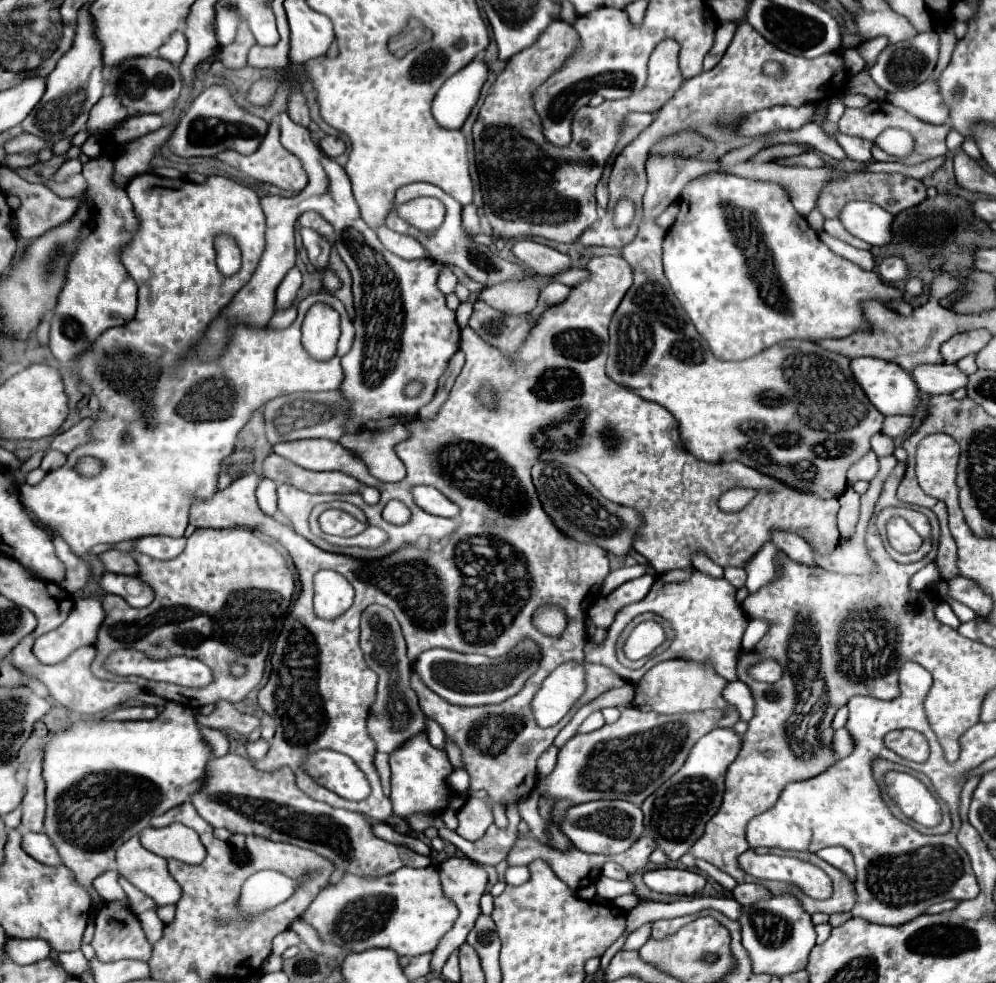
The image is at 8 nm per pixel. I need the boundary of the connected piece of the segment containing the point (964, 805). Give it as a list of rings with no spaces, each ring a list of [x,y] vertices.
[[[972,777],[972,779],[968,779],[968,781],[966,781],[966,785],[962,787],[962,801],[960,801],[960,817],[962,817],[962,819],[966,819],[966,815],[968,815],[970,797],[972,797],[974,787],[978,785],[978,779],[980,779],[980,777]]]

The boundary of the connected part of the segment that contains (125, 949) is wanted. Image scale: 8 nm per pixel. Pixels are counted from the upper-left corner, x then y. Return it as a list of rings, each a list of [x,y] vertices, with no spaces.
[[[110,901],[100,907],[96,913],[96,933],[92,939],[92,947],[96,951],[96,957],[104,963],[120,961],[120,959],[136,959],[136,961],[150,961],[152,957],[152,945],[148,943],[144,929],[138,921],[138,917],[130,909],[130,901]]]

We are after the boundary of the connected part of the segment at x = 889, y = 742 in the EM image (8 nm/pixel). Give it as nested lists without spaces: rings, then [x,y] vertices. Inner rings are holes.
[[[902,729],[902,731],[892,731],[886,735],[884,739],[886,747],[892,749],[894,753],[898,753],[900,757],[904,759],[910,759],[910,761],[916,761],[916,763],[922,763],[928,759],[928,743],[926,739],[912,731],[912,729]]]

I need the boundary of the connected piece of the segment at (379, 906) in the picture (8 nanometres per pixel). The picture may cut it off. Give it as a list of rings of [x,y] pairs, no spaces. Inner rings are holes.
[[[434,865],[426,869],[412,869],[412,867],[400,867],[398,871],[384,875],[384,877],[374,877],[374,879],[362,879],[354,875],[344,875],[340,883],[322,889],[316,899],[310,903],[310,907],[302,913],[304,921],[308,921],[322,937],[326,943],[340,945],[350,951],[366,951],[372,947],[386,947],[396,951],[398,955],[422,955],[422,953],[432,953],[440,939],[450,931],[458,917],[458,907],[452,903],[452,899],[446,899],[442,887],[440,887],[440,877],[438,869]]]

